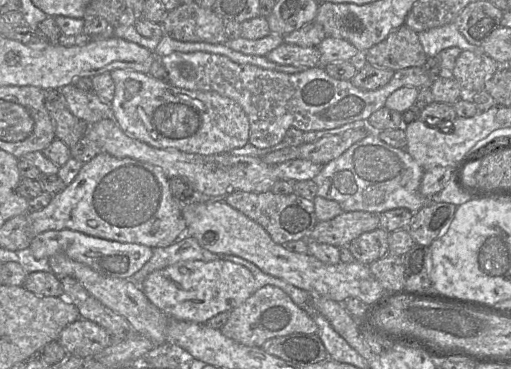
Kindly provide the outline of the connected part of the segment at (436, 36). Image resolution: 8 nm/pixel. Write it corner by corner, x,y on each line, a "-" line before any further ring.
454,22
441,27
418,32
420,43
427,57
437,56
439,52
450,47
458,47
462,51
483,53
480,46
467,41

